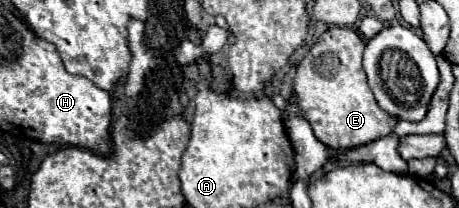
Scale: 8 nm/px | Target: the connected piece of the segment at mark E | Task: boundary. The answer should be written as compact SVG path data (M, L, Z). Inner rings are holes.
M329 28L321 38L309 48L293 80L295 102L301 110L301 116L311 124L317 140L331 148L357 148L387 136L397 126L397 120L389 120L387 112L377 108L373 92L365 80L361 66L361 56L365 42L351 28Z

